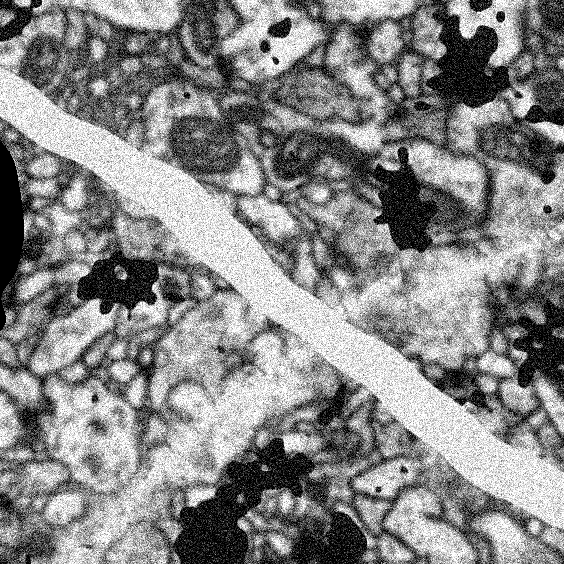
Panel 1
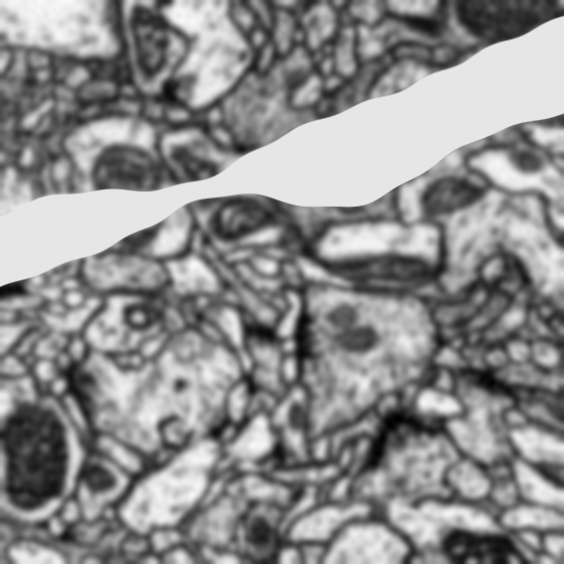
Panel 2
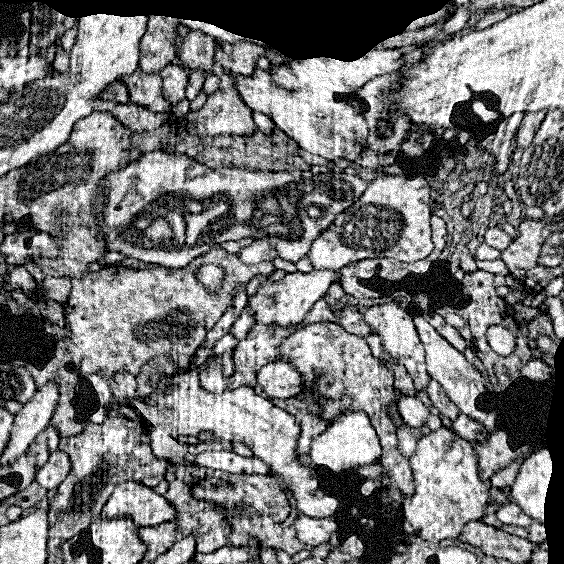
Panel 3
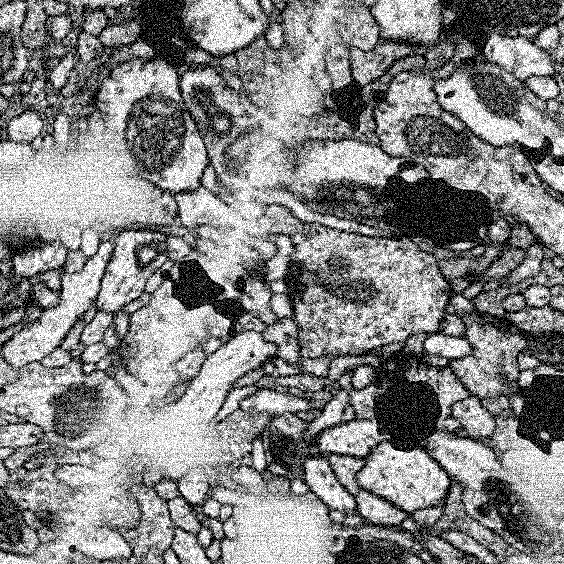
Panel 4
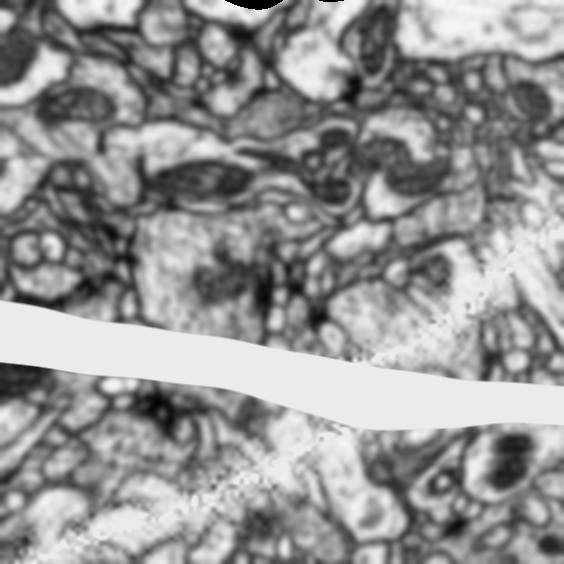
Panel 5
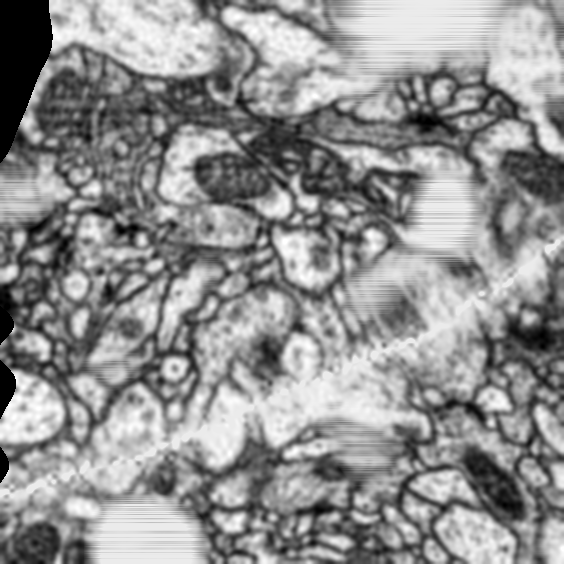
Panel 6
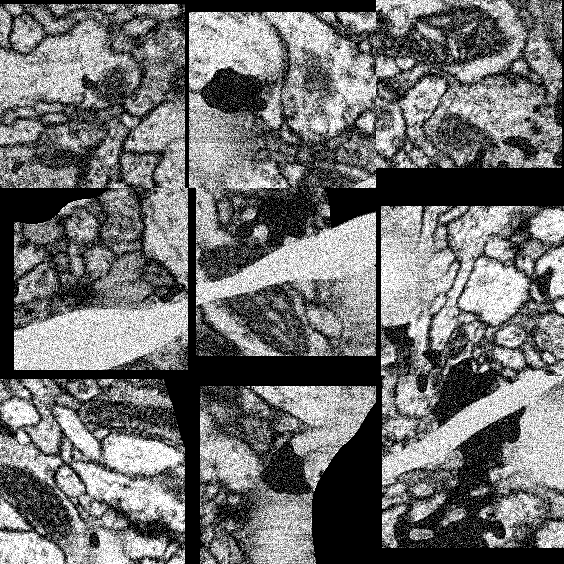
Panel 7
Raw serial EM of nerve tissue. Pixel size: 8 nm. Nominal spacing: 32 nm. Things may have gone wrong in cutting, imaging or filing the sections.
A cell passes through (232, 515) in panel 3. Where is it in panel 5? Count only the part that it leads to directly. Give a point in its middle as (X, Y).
(311, 533)

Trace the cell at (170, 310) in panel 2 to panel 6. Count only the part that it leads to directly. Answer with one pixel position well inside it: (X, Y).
(238, 283)

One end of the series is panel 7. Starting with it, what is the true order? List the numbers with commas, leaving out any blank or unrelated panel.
7, 6, 3, 1, 5, 4, 2

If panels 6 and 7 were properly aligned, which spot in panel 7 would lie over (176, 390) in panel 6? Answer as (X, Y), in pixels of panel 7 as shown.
(440, 285)

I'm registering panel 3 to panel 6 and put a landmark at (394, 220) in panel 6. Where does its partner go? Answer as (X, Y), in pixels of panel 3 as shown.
(190, 249)

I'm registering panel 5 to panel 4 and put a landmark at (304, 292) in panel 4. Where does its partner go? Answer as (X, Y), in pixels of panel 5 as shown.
(254, 298)

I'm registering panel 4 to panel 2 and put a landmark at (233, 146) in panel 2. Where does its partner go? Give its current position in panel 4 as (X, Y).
(250, 102)

